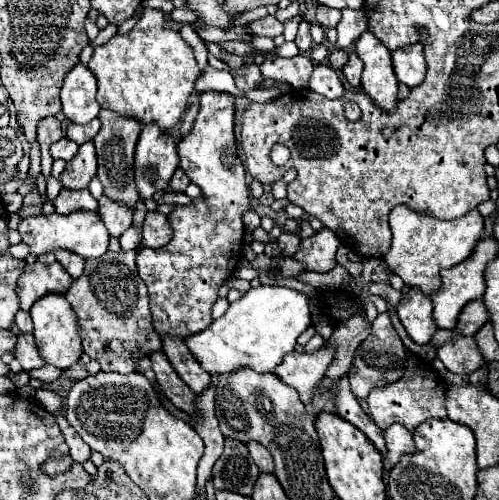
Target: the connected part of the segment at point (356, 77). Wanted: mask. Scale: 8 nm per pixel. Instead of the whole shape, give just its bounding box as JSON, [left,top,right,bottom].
[342,53,362,87]

